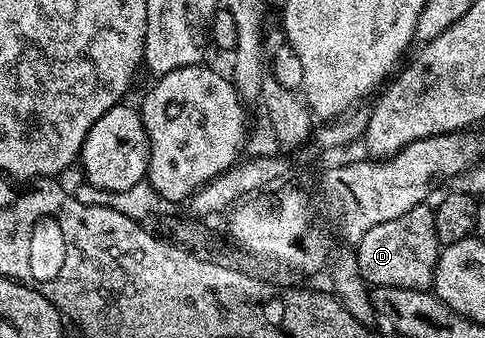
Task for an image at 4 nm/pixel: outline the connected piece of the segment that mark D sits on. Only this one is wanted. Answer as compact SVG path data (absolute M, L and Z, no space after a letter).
M423 204L412 208L412 212L404 212L404 216L396 216L396 220L388 220L388 224L376 224L357 242L358 263L362 278L371 287L391 286L392 288L412 288L413 290L430 290L434 284L434 273L438 267L440 243L434 227L434 210Z

